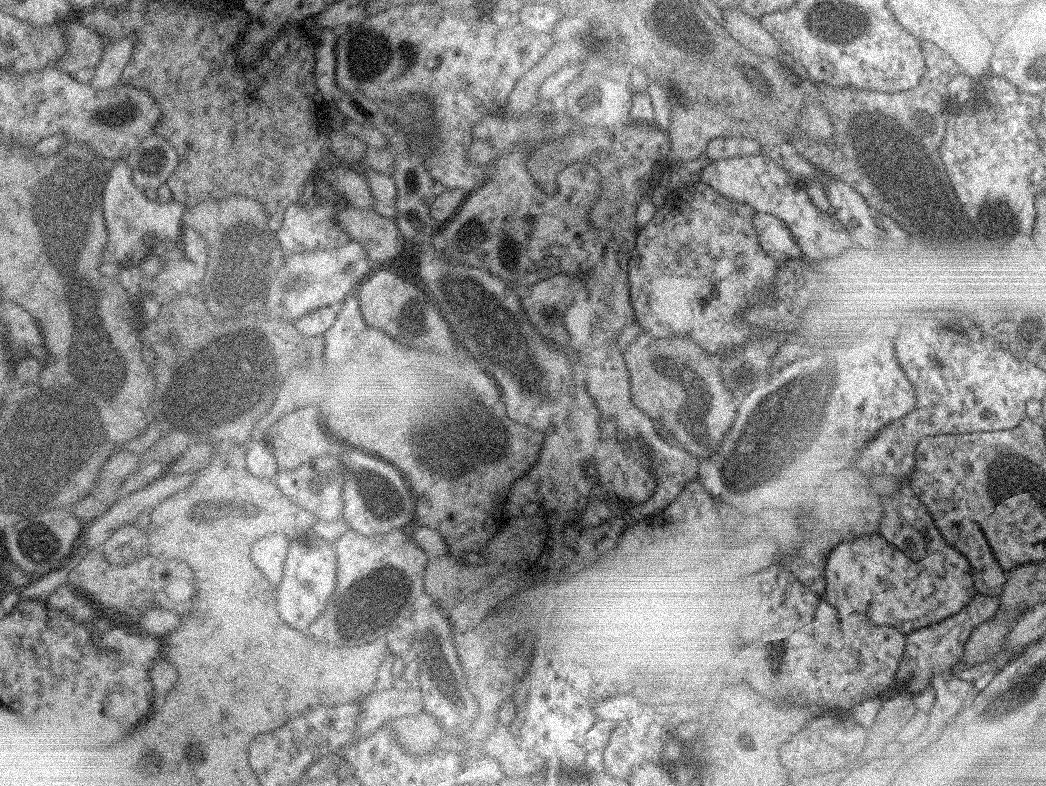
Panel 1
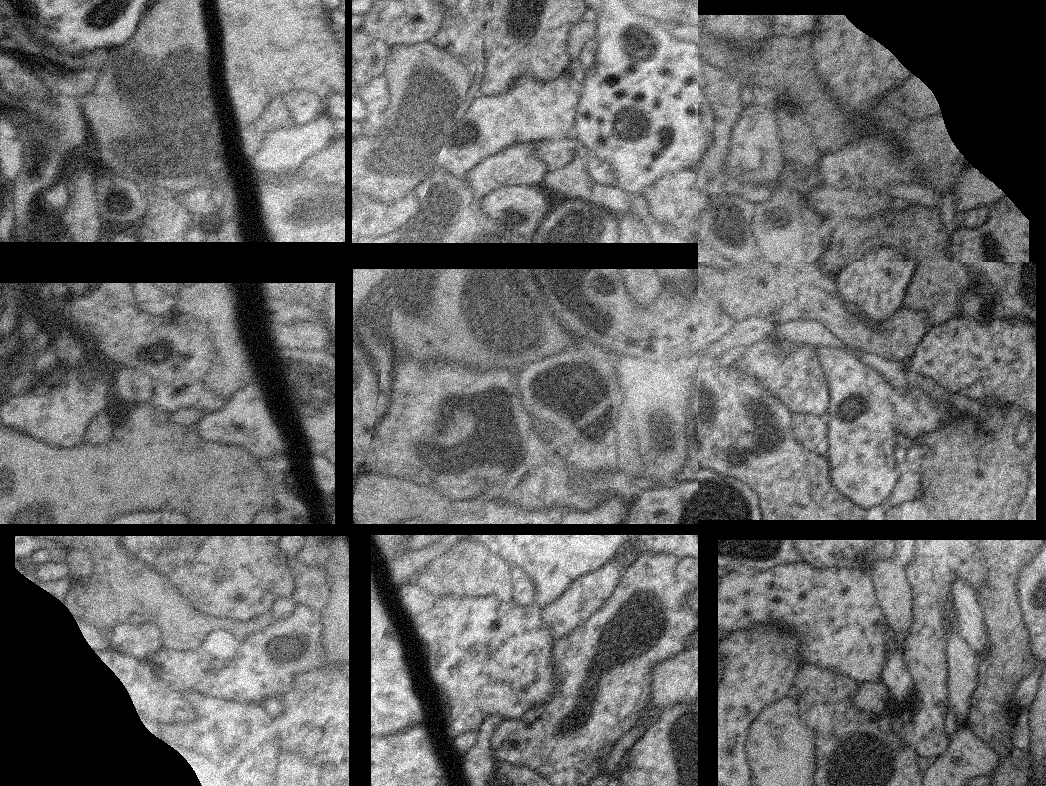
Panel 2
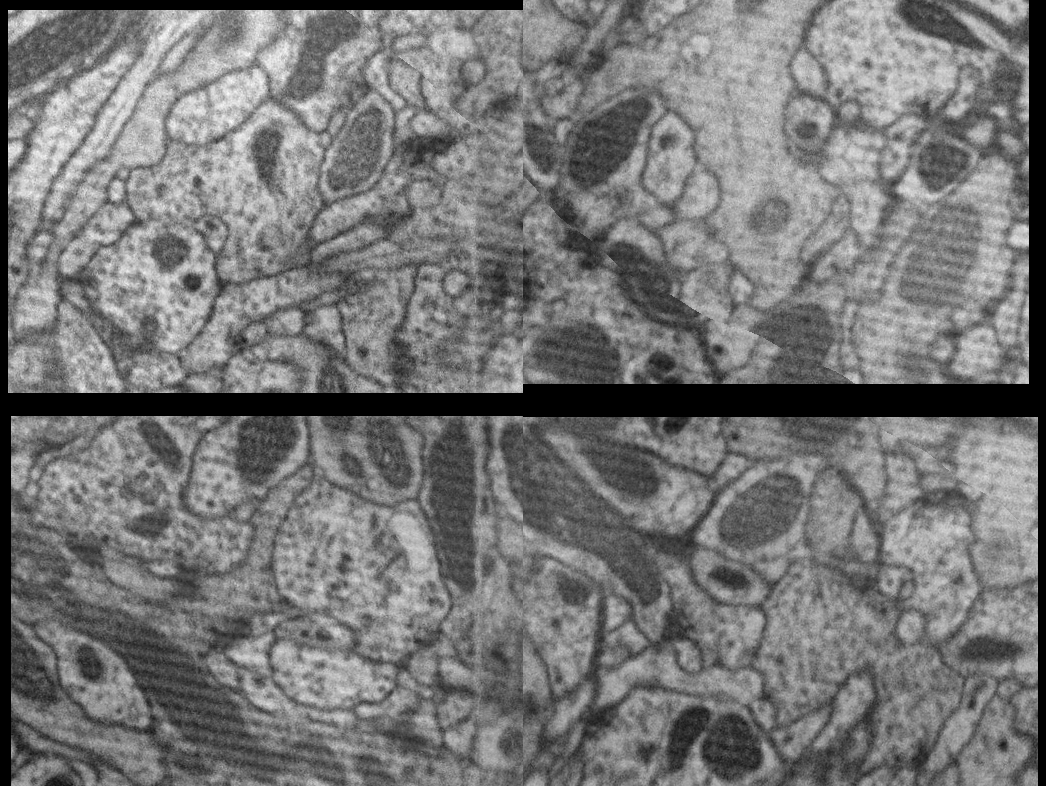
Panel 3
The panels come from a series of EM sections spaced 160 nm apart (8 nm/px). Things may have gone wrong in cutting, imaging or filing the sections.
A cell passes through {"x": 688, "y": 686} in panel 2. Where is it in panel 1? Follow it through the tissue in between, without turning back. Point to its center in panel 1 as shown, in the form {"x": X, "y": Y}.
{"x": 754, "y": 556}

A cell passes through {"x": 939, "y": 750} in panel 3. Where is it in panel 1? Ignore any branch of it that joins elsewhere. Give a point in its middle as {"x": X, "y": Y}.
{"x": 115, "y": 55}

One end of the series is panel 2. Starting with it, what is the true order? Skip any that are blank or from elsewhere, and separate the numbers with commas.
2, 1, 3

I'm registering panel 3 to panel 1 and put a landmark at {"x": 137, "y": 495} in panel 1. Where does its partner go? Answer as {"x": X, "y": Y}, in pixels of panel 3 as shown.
{"x": 842, "y": 225}

